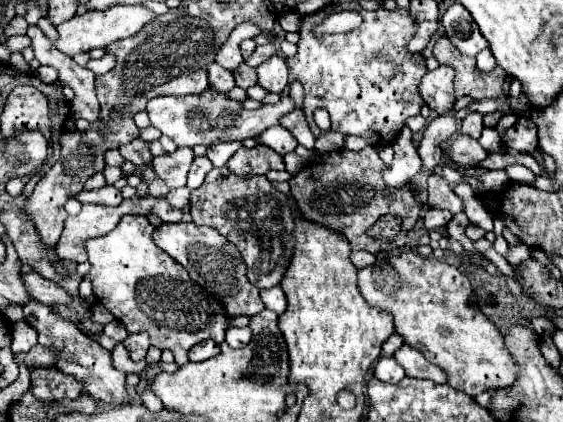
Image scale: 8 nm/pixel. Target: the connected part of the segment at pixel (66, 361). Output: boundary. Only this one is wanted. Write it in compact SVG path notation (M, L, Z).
M30 298L30 302L24 304L22 308L24 308L24 320L38 332L38 342L54 346L56 350L60 350L58 352L58 356L60 356L58 358L58 368L64 374L70 374L78 382L82 382L84 388L88 390L88 394L94 394L94 398L98 398L100 402L106 402L106 404L124 404L124 402L128 402L126 374L114 368L112 356L104 346L100 346L96 340L82 334L74 326L74 322L58 316L54 308L44 306L34 298Z

